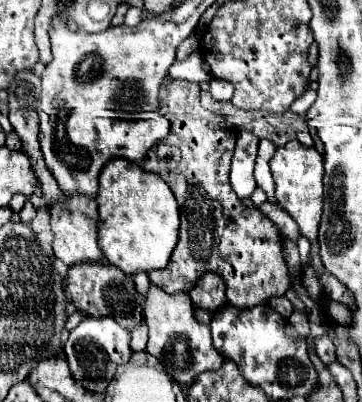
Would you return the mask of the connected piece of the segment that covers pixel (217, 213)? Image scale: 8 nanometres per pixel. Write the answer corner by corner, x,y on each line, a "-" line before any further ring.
172,81
160,97
162,113
166,115
166,119
170,119
170,133
166,139
162,139
156,147
148,151
144,169
160,175
168,183
168,187
172,187
172,193
176,195
180,205
182,225
180,241
176,245
176,251
172,253
172,259
168,261
168,267
160,271
150,271
148,277
152,285
174,295
180,291
190,291
202,275
216,273
226,281
226,297
228,303
232,303
234,307
252,307
258,303
266,303
272,297
284,295
290,285
288,269
282,257
282,243
278,245
280,233
276,223
272,223
256,207
246,207
242,199
238,199
238,195
234,193
230,185
230,159
234,153
238,131
230,127
222,115
214,115
208,109
204,109
198,97
200,87
188,81

